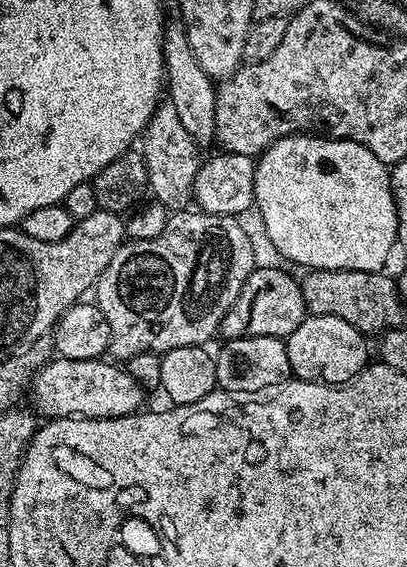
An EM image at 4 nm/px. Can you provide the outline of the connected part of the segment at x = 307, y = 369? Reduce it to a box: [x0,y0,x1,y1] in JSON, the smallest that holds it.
[285,315,369,386]

